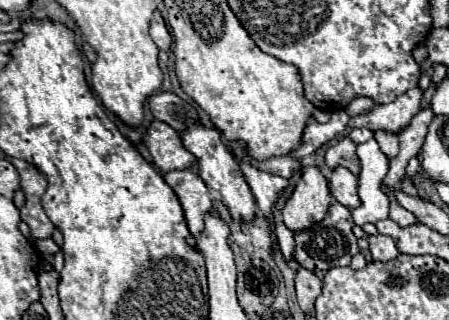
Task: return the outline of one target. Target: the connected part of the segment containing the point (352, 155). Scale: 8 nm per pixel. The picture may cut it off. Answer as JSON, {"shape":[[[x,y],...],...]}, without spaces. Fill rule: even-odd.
{"shape":[[[348,136],[338,141],[335,145],[328,148],[326,152],[326,166],[330,170],[344,166],[348,168],[352,174],[360,174],[360,160],[356,155],[357,144],[355,144]]]}

